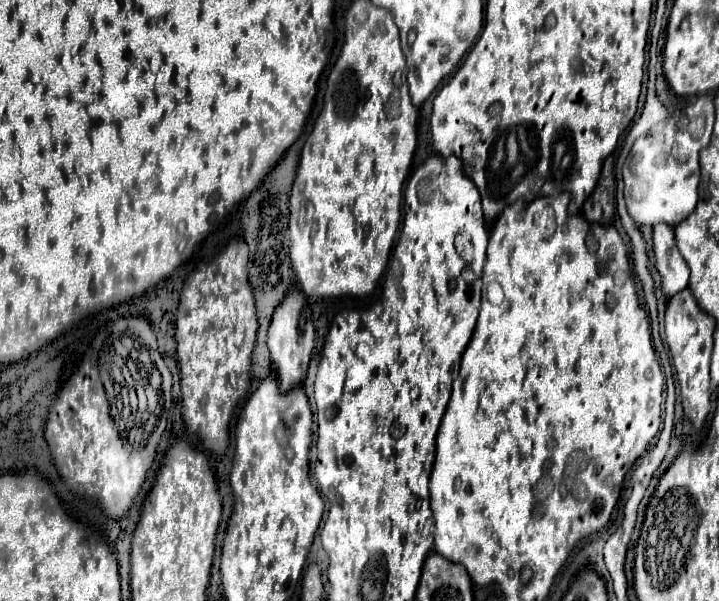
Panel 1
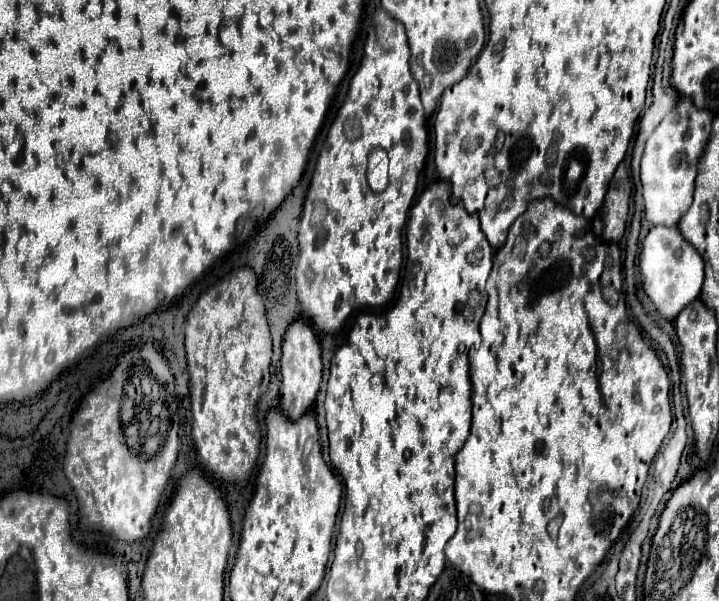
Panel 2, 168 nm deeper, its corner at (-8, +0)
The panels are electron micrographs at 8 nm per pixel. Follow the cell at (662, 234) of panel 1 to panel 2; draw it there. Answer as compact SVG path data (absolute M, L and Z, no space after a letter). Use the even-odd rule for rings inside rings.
M651 227L649 235L643 241L641 251L641 279L645 285L645 293L655 303L657 311L665 319L675 319L679 311L695 301L701 293L703 283L703 259L699 253L683 239L677 227Z

